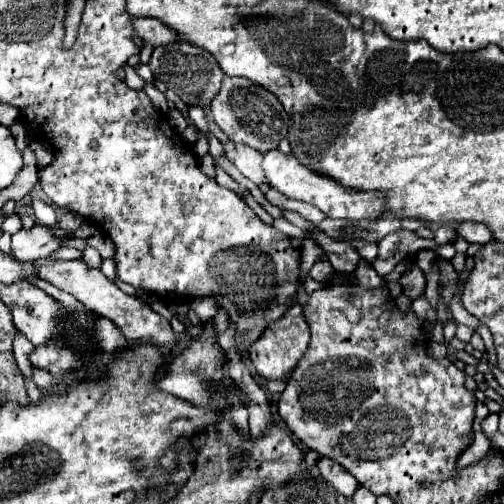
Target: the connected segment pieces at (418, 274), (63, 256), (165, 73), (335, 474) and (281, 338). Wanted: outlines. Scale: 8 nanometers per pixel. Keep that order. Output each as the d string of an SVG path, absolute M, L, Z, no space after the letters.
M410 266L410 268L404 272L404 276L400 278L400 284L402 284L406 296L416 298L416 296L422 294L422 290L424 290L424 286L426 286L426 278L424 278L422 270L418 270L416 266Z
M60 248L56 254L50 254L50 260L76 260L80 258L82 252L74 248Z
M172 42L166 46L154 48L150 58L150 70L158 82L164 82L166 88L176 92L188 106L200 106L200 108L210 106L224 78L224 72L220 70L216 58L204 48L192 46L188 42Z
M320 458L318 470L320 470L320 474L324 476L324 480L330 482L330 484L336 488L338 494L344 494L346 498L350 498L350 496L356 492L358 480L356 480L352 474L348 474L340 464L330 462L328 458Z
M294 304L294 308L290 308L280 320L272 322L268 326L268 330L264 330L264 334L248 348L250 360L262 378L266 378L266 380L288 380L292 368L302 358L302 354L308 346L308 340L310 340L310 330L308 330L308 324L302 316L302 308L300 308L300 304Z

